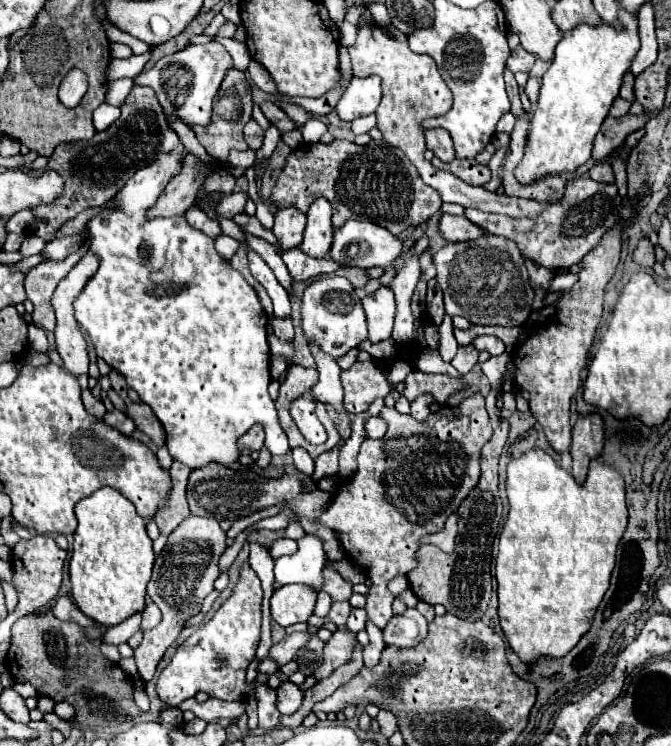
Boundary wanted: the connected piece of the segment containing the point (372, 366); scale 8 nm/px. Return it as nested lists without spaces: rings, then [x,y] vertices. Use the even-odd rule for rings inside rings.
[[[375,359],[355,363],[351,369],[343,371],[341,383],[345,389],[345,407],[353,413],[365,411],[373,399],[385,397],[389,393],[385,365]]]

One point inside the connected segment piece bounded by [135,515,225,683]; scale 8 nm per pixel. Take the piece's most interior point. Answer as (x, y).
(183, 574)

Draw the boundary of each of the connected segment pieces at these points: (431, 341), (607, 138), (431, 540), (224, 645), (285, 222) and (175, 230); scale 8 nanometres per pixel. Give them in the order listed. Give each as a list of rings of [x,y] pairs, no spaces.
[[[434,324],[424,328],[425,341],[427,347],[432,350],[437,350],[439,347],[439,329]]]
[[[623,115],[621,119],[615,119],[615,117],[607,117],[595,137],[595,143],[593,143],[593,155],[591,159],[599,161],[599,159],[605,159],[611,155],[611,151],[615,151],[629,133],[641,129],[647,119],[651,119],[653,115]]]
[[[457,512],[453,513],[447,519],[447,523],[439,533],[435,535],[425,535],[423,539],[419,539],[419,545],[437,545],[441,551],[451,553],[455,547],[455,537],[457,536]]]
[[[245,563],[239,571],[239,581],[227,601],[217,609],[211,621],[199,627],[191,637],[187,637],[175,651],[169,665],[161,671],[157,679],[157,695],[161,701],[169,705],[179,705],[181,701],[195,697],[195,693],[205,691],[211,697],[225,699],[225,701],[239,701],[249,697],[251,693],[257,695],[257,713],[259,713],[259,727],[273,729],[279,725],[279,711],[275,707],[275,691],[267,685],[247,685],[245,683],[245,669],[253,661],[259,637],[261,637],[261,601],[263,589],[257,573]]]
[[[283,207],[275,213],[273,233],[283,245],[283,249],[291,249],[301,243],[305,223],[307,223],[307,215],[297,207]]]
[[[169,153],[169,155],[159,155],[159,161],[153,161],[151,165],[139,169],[121,189],[119,193],[113,197],[115,207],[107,207],[105,211],[99,211],[97,215],[93,215],[87,225],[85,225],[85,241],[89,243],[87,251],[91,251],[93,255],[97,255],[99,259],[99,269],[97,273],[87,281],[87,285],[83,287],[83,291],[77,295],[73,309],[75,309],[75,319],[77,323],[87,331],[87,335],[91,337],[91,343],[97,351],[97,355],[115,371],[119,371],[127,385],[131,389],[135,389],[141,397],[143,403],[147,403],[153,413],[157,415],[157,419],[161,421],[161,425],[165,427],[165,433],[169,435],[169,453],[173,459],[185,463],[191,469],[203,467],[209,461],[217,461],[217,463],[233,463],[239,457],[237,451],[237,439],[253,425],[261,423],[265,429],[264,444],[272,455],[283,455],[289,451],[289,443],[287,443],[287,435],[277,421],[277,409],[275,403],[271,399],[268,387],[271,382],[270,375],[270,359],[271,353],[267,341],[267,324],[268,316],[263,313],[263,307],[259,303],[259,297],[255,293],[255,289],[243,279],[243,275],[239,271],[235,271],[231,267],[231,263],[227,259],[223,259],[215,245],[213,239],[207,237],[205,233],[193,229],[185,217],[153,217],[149,219],[145,215],[145,205],[155,203],[157,197],[163,193],[167,181],[171,179],[171,175],[175,175],[181,169],[181,155],[179,153]]]

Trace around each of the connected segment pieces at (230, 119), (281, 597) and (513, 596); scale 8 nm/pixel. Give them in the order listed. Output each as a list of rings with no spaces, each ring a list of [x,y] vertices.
[[[229,69],[229,73],[227,73],[227,77],[225,77],[225,81],[223,81],[223,85],[215,97],[215,107],[217,107],[217,115],[213,114],[210,125],[206,127],[194,126],[193,131],[207,153],[215,161],[225,165],[229,159],[229,151],[233,151],[233,147],[237,147],[237,151],[247,149],[247,143],[243,139],[243,127],[251,119],[253,99],[251,99],[251,87],[247,85],[243,71]]]
[[[283,585],[271,597],[271,617],[281,627],[307,621],[315,609],[315,601],[317,593],[311,587]]]
[[[533,447],[529,451],[525,451],[521,457],[513,459],[507,465],[507,499],[509,499],[509,515],[507,521],[503,523],[501,535],[499,535],[499,555],[497,555],[497,593],[499,593],[499,619],[501,619],[501,627],[503,633],[511,645],[511,649],[527,663],[531,663],[533,659],[537,659],[539,655],[551,655],[551,657],[563,657],[567,655],[577,643],[579,639],[585,635],[585,631],[589,631],[593,615],[605,595],[605,591],[609,589],[609,577],[615,565],[615,551],[617,551],[617,543],[625,533],[627,527],[627,507],[625,507],[625,483],[623,483],[623,475],[619,473],[619,469],[615,469],[609,463],[603,463],[601,459],[593,459],[589,465],[589,475],[585,479],[585,483],[577,483],[573,479],[573,475],[565,469],[561,469],[555,459],[551,455],[547,455],[543,449]]]

